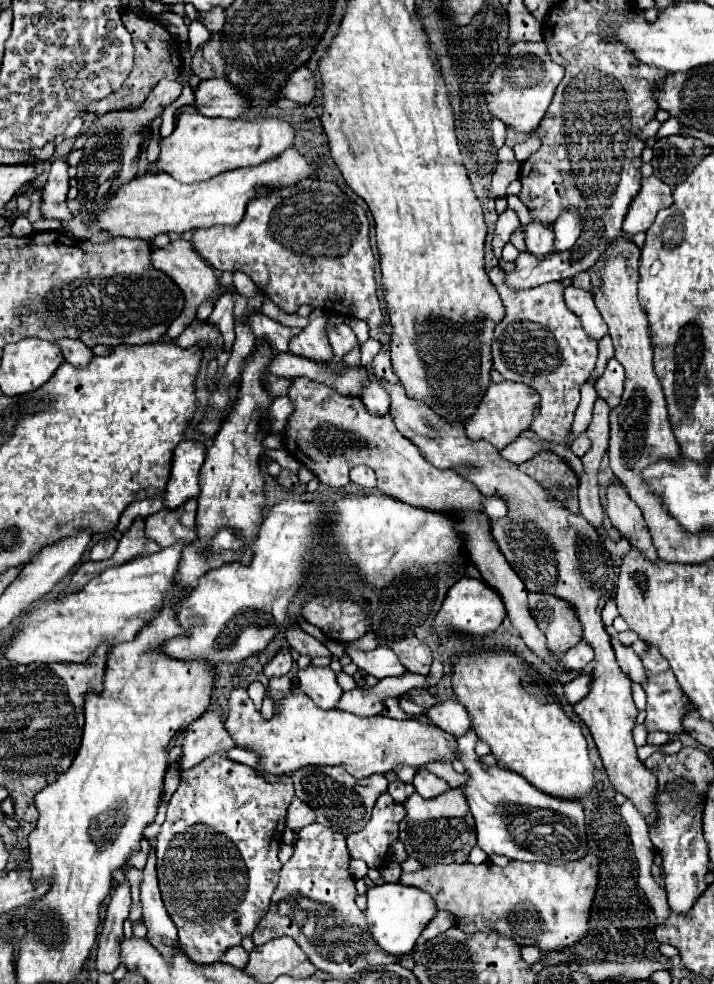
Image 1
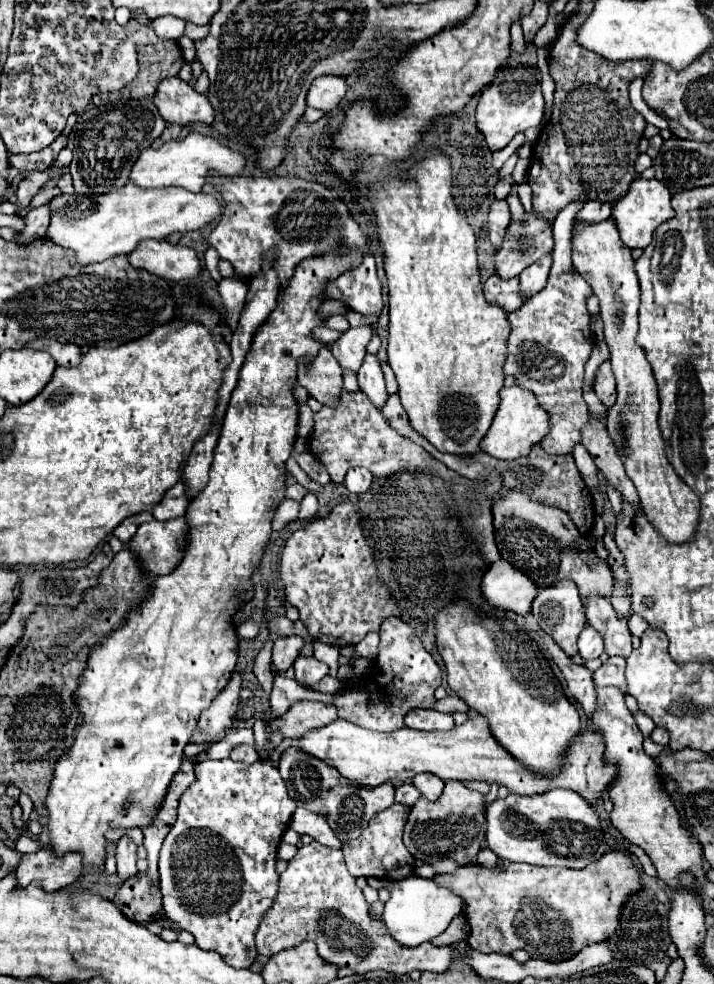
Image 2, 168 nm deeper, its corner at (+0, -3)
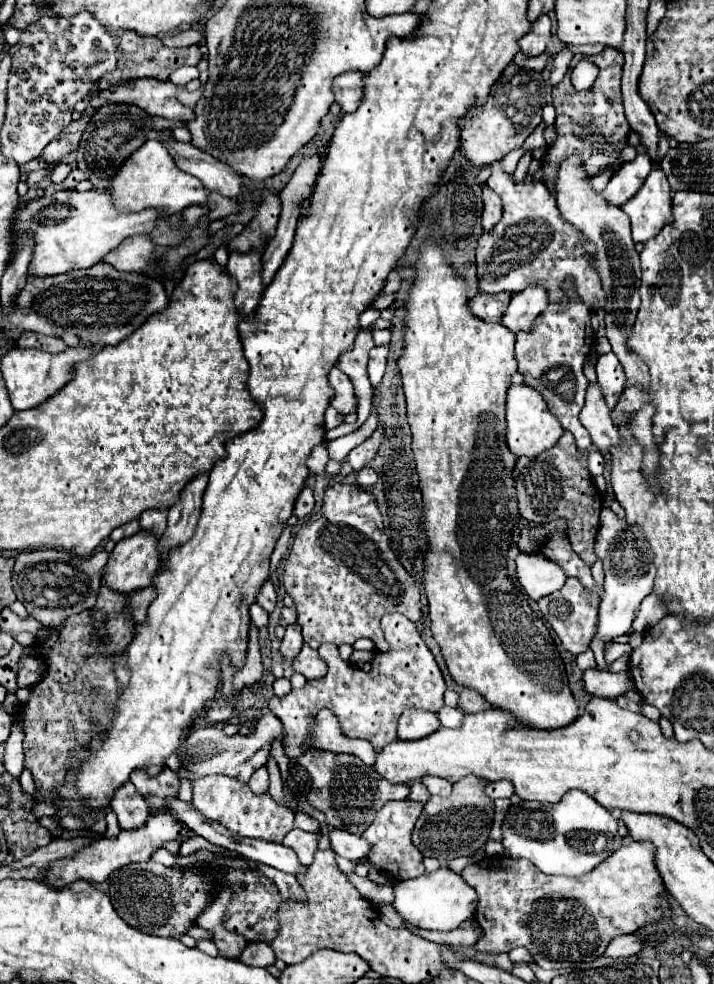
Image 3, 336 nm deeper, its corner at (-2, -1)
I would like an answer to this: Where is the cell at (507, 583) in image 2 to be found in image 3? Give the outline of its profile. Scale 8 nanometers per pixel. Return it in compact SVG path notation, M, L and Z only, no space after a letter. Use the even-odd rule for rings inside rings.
M519 554L515 558L515 580L519 582L519 590L535 602L545 594L559 590L565 584L565 578L565 572L545 556Z

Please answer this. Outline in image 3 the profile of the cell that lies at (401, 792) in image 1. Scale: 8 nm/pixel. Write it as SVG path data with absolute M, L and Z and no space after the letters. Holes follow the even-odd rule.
M413 782L411 784L411 794L409 794L409 800L417 800L417 802L427 802L429 800L429 792L427 792L427 788L421 784L421 782Z

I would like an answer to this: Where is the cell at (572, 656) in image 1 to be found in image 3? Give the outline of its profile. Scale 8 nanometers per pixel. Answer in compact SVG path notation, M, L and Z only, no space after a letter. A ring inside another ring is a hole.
M607 506L601 510L601 524L595 542L595 552L605 564L605 584L603 584L605 596L601 600L597 630L593 638L611 642L617 636L629 634L631 622L635 618L641 600L653 590L653 576L655 576L653 552L649 552L649 544L645 544L641 530L637 526L625 524L625 520L619 520Z

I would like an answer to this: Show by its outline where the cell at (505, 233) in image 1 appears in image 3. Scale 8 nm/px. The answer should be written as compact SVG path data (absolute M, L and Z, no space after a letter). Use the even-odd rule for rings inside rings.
M487 186L483 188L483 204L485 204L485 210L483 210L483 228L485 230L493 230L495 224L501 220L503 216L503 204L501 204L501 198L489 190Z

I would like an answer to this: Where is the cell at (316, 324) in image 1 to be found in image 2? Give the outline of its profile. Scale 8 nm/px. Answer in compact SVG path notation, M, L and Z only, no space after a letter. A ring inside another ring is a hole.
M323 346L309 366L299 364L299 384L325 406L335 406L343 392L343 368L335 362L331 350Z

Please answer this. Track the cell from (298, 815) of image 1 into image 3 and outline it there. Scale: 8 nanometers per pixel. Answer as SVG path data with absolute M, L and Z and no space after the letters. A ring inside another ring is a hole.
M335 828L335 830L329 830L327 836L331 840L331 848L343 858L361 860L361 858L365 858L365 852L369 852L369 846L365 844L365 838L355 836L351 832Z

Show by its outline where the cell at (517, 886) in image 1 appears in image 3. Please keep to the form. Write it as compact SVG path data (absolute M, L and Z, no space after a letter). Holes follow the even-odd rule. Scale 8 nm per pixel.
M631 842L615 850L607 860L597 864L589 874L569 878L569 876L549 876L527 860L507 860L507 866L499 866L497 860L481 860L463 868L461 876L477 892L477 912L483 936L477 940L475 948L479 952L509 952L515 946L525 946L533 960L541 968L571 968L575 962L591 962L603 954L609 940L621 934L633 934L637 928L657 922L661 916L669 916L667 892L653 868L653 844Z

